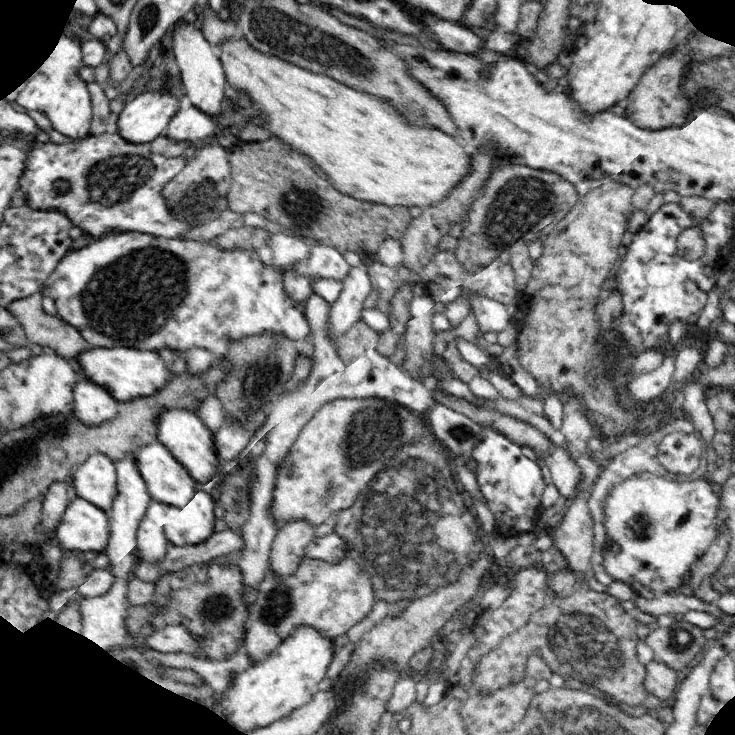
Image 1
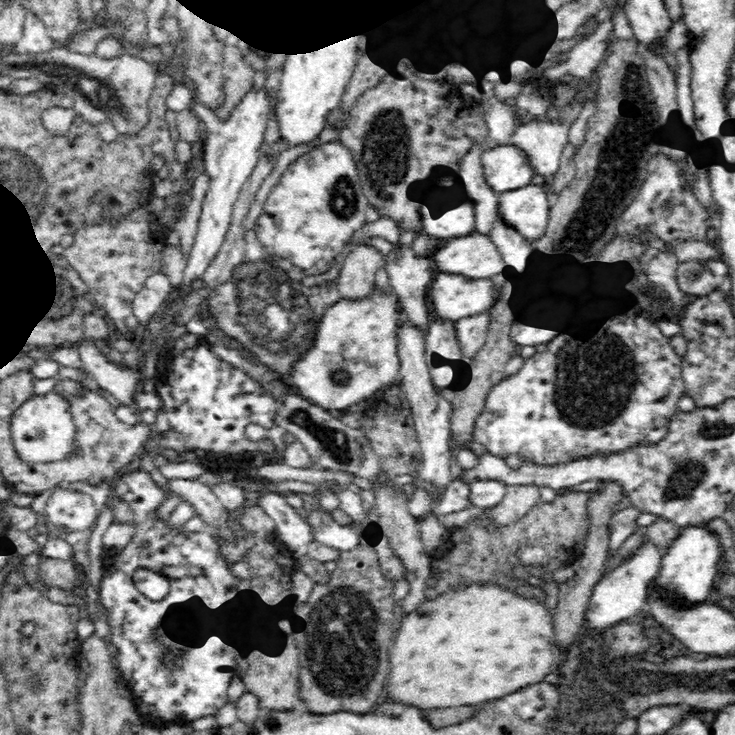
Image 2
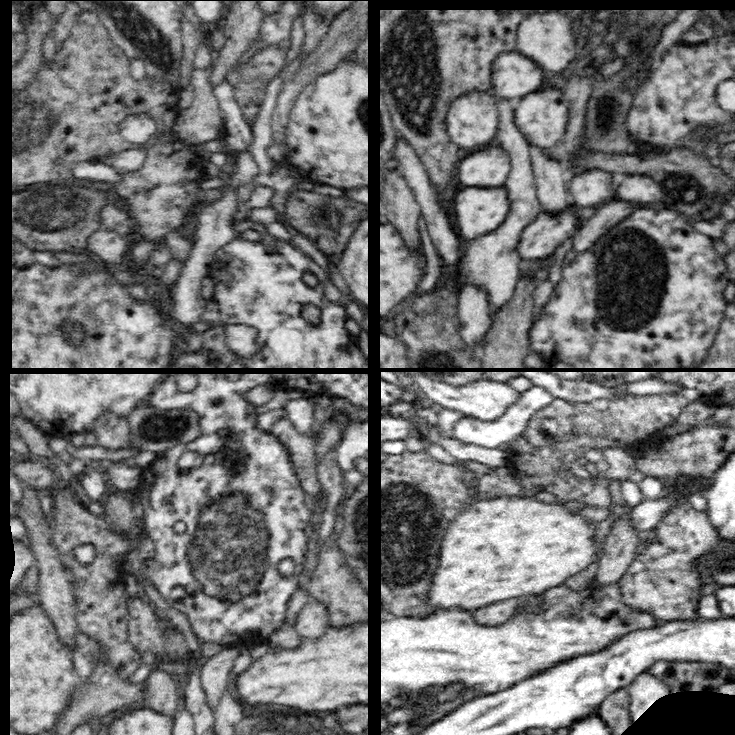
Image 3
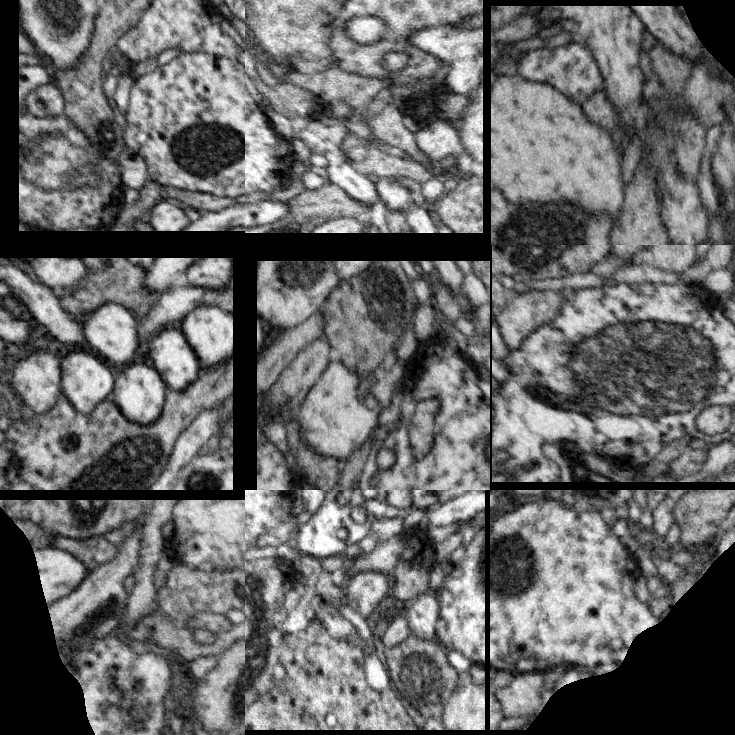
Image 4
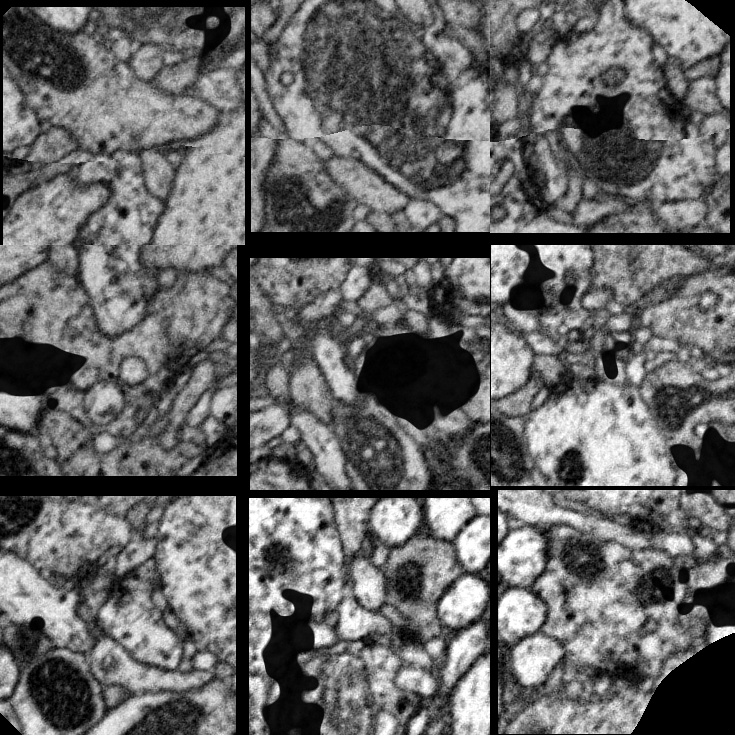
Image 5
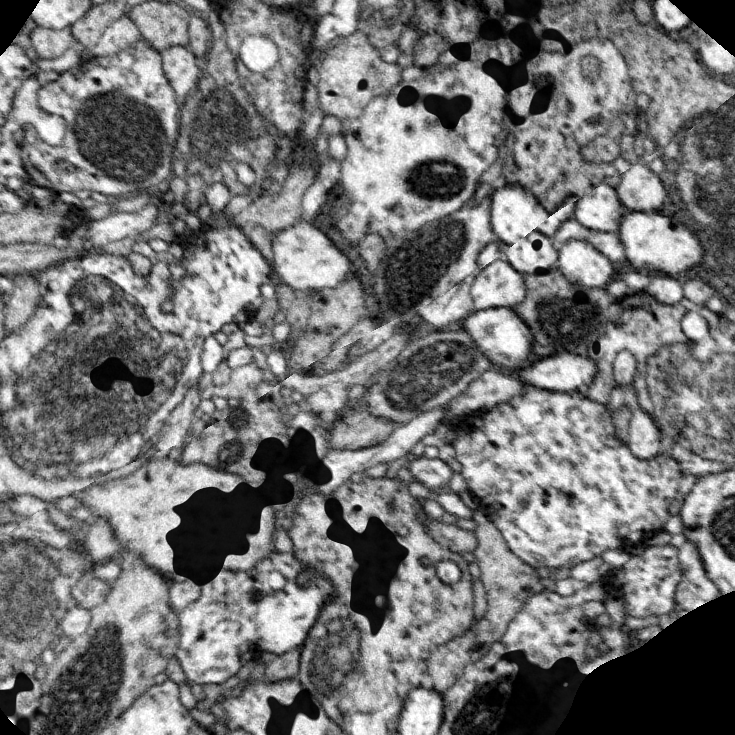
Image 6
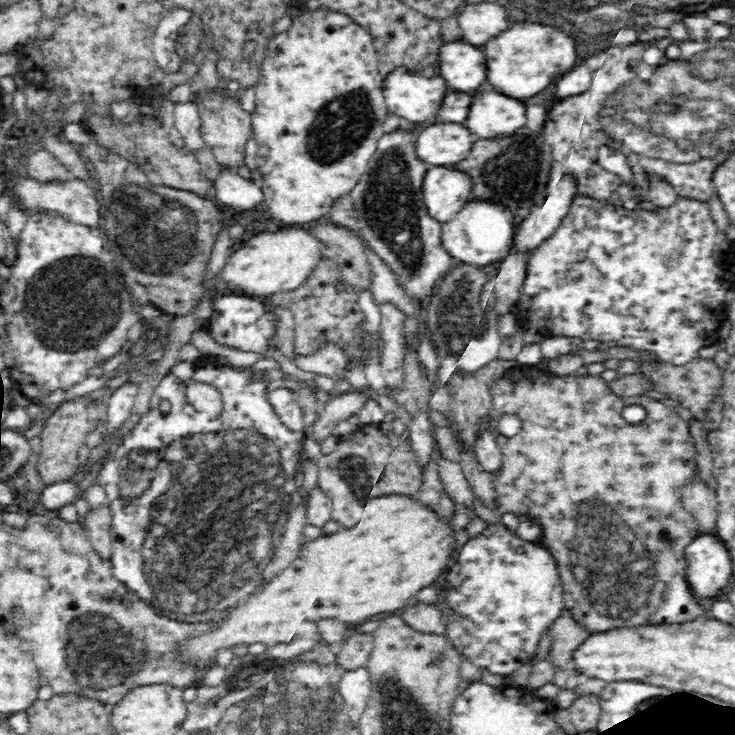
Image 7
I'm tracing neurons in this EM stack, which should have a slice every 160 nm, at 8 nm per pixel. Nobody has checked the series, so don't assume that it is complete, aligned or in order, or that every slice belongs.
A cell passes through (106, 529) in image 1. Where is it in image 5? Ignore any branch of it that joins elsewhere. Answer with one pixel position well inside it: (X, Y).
(520, 612)

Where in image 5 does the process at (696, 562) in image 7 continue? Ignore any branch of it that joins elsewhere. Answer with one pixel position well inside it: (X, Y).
(9, 401)

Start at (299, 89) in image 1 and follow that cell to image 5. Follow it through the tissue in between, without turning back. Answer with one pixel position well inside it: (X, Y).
(210, 229)

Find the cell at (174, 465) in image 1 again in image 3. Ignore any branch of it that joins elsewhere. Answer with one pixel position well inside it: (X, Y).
(490, 167)

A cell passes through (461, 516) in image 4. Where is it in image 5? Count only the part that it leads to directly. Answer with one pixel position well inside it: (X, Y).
(554, 170)

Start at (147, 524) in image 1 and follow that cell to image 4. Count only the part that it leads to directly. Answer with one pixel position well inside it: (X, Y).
(139, 393)

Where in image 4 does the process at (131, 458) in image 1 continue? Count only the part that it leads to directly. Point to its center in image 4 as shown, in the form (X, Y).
(171, 264)

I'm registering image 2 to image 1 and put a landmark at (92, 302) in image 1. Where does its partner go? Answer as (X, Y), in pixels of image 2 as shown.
(622, 353)

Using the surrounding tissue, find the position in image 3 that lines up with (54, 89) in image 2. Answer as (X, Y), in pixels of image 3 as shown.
(78, 23)

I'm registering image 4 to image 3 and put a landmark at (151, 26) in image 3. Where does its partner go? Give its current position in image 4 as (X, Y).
(229, 707)

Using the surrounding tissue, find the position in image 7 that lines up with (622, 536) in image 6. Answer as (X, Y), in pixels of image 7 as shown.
(718, 277)

